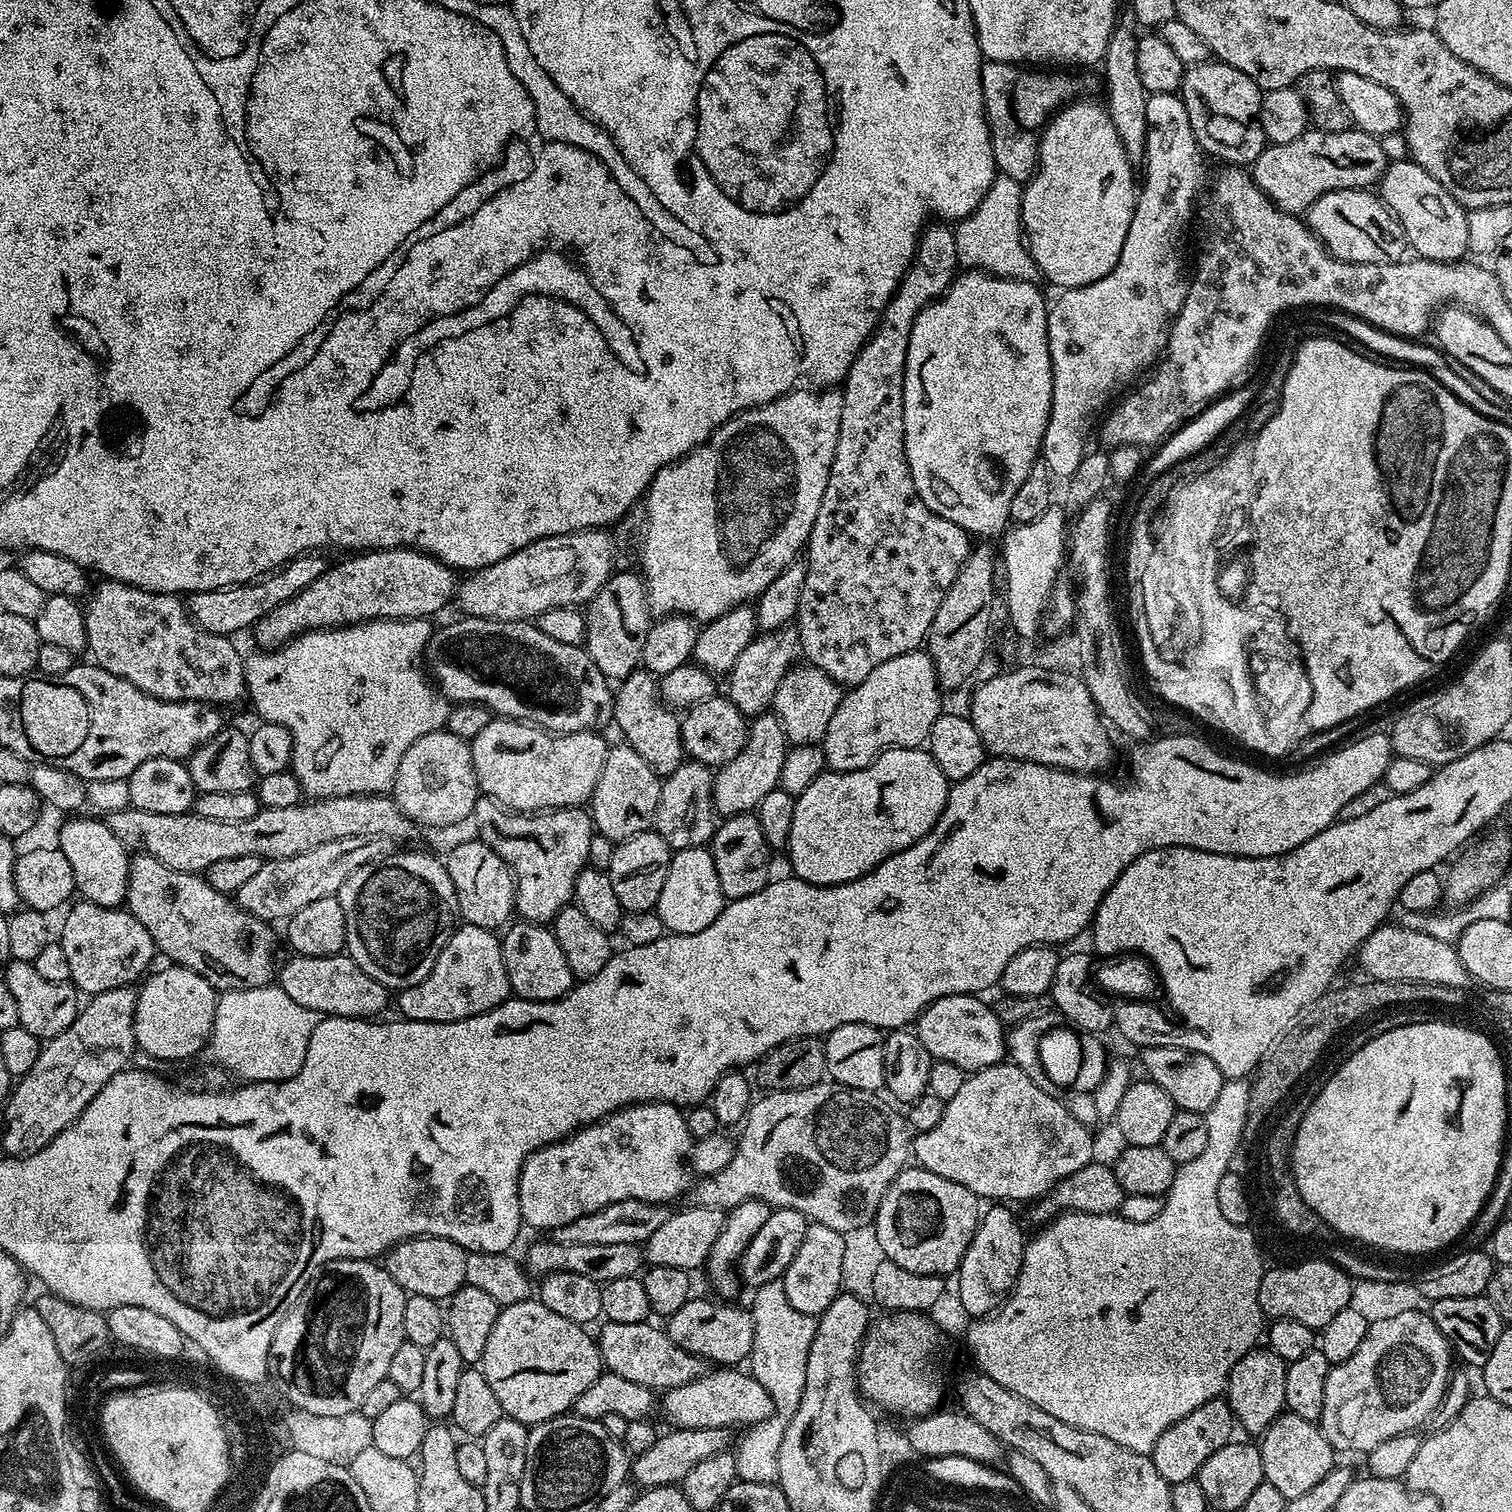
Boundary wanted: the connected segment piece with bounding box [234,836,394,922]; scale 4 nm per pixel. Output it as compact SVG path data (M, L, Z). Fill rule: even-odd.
M355 836L322 842L322 846L314 846L314 850L306 850L306 854L298 854L294 858L265 860L259 870L234 893L234 899L238 907L260 920L287 922L294 914L298 914L298 910L310 906L310 902L336 896L354 870L389 855L393 848L393 841L384 836Z

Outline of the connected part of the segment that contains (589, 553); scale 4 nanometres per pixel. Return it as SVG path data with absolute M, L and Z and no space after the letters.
M608 530L547 536L522 546L522 550L502 558L502 562L494 562L494 566L465 575L459 581L454 600L457 605L460 603L464 616L502 622L531 621L546 610L554 610L554 606L584 606L612 575L612 554L613 533Z

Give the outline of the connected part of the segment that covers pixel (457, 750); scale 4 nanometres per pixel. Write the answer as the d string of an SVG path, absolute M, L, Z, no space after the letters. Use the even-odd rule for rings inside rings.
M447 730L422 734L406 754L402 754L402 762L398 762L398 774L394 778L390 795L396 804L417 824L428 828L448 828L451 824L460 824L471 817L478 799L476 775L472 765L472 745L467 740L450 734Z

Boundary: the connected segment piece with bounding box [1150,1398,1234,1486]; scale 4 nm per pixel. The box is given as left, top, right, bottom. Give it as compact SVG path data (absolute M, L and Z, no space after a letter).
M1217 1398L1198 1406L1198 1410L1174 1422L1174 1426L1170 1426L1170 1430L1166 1430L1152 1448L1150 1455L1158 1474L1166 1478L1169 1486L1193 1479L1202 1462L1206 1462L1214 1450L1222 1450L1222 1446L1230 1443L1233 1439L1232 1428L1234 1417L1227 1399Z

